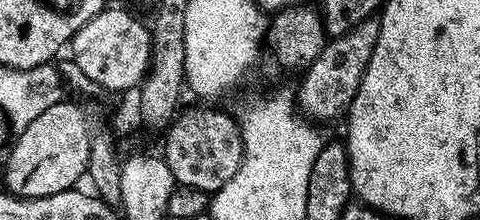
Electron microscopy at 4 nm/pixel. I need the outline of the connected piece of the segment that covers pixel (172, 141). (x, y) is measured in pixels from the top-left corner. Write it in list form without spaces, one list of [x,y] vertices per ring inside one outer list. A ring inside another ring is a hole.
[[[190,109],[183,111],[170,123],[167,128],[166,141],[162,158],[168,163],[169,170],[177,184],[188,187],[199,188],[205,193],[213,194],[220,187],[232,179],[239,169],[239,163],[242,162],[243,139],[239,122],[220,112],[210,111],[208,109]]]

